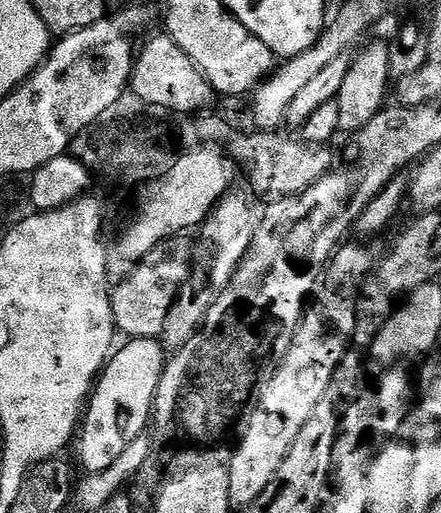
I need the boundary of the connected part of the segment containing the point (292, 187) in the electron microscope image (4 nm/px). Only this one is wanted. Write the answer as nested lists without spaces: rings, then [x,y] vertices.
[[[251,132],[251,135],[239,134],[231,142],[230,157],[234,161],[236,158],[247,169],[247,178],[255,185],[254,193],[260,199],[274,200],[299,194],[337,166],[330,145],[307,143],[295,138],[294,142],[281,135],[279,132]]]

